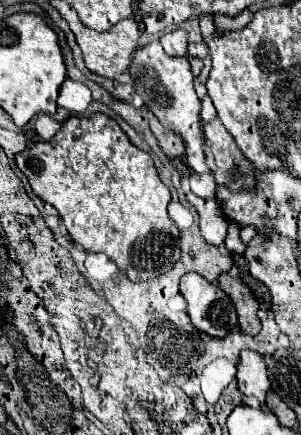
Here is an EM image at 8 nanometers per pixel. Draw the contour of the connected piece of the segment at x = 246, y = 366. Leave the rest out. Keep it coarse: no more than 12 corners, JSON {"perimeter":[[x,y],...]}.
{"perimeter":[[244,350],[238,364],[238,388],[266,402],[270,380],[258,352]]}

